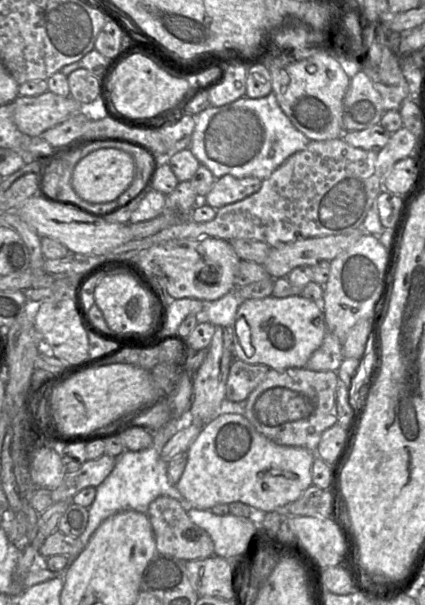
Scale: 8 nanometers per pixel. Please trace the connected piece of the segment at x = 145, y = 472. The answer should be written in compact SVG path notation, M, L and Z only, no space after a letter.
M170 420L156 431L152 431L153 444L142 451L125 450L116 458L115 466L106 479L96 488L96 497L88 508L89 519L85 531L79 536L83 549L88 544L100 524L108 517L126 510L148 513L151 502L160 496L169 496L184 502L176 485L170 483L168 462L162 459L161 452L165 444L181 429L182 420Z

